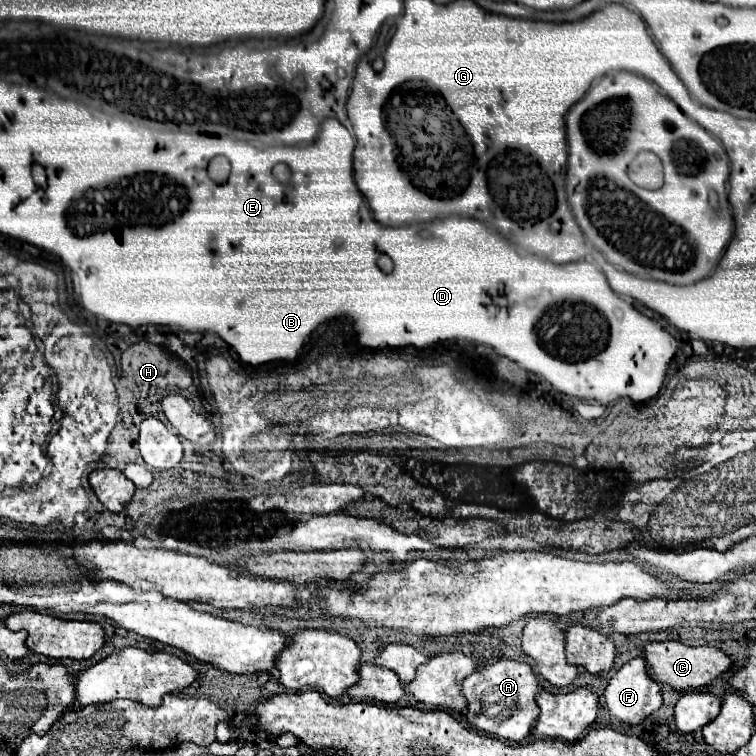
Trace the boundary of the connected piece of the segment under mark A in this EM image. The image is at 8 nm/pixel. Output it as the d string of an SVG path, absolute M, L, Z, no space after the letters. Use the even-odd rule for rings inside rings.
M497 660L489 666L477 668L467 680L461 682L463 696L467 698L467 722L483 734L495 736L499 740L521 742L529 736L539 708L535 704L539 682L533 668L525 662Z

